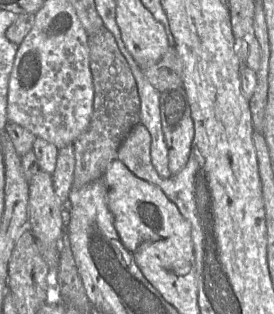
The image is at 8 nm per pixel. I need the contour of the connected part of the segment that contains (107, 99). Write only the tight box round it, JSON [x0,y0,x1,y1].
[71,27,141,194]

